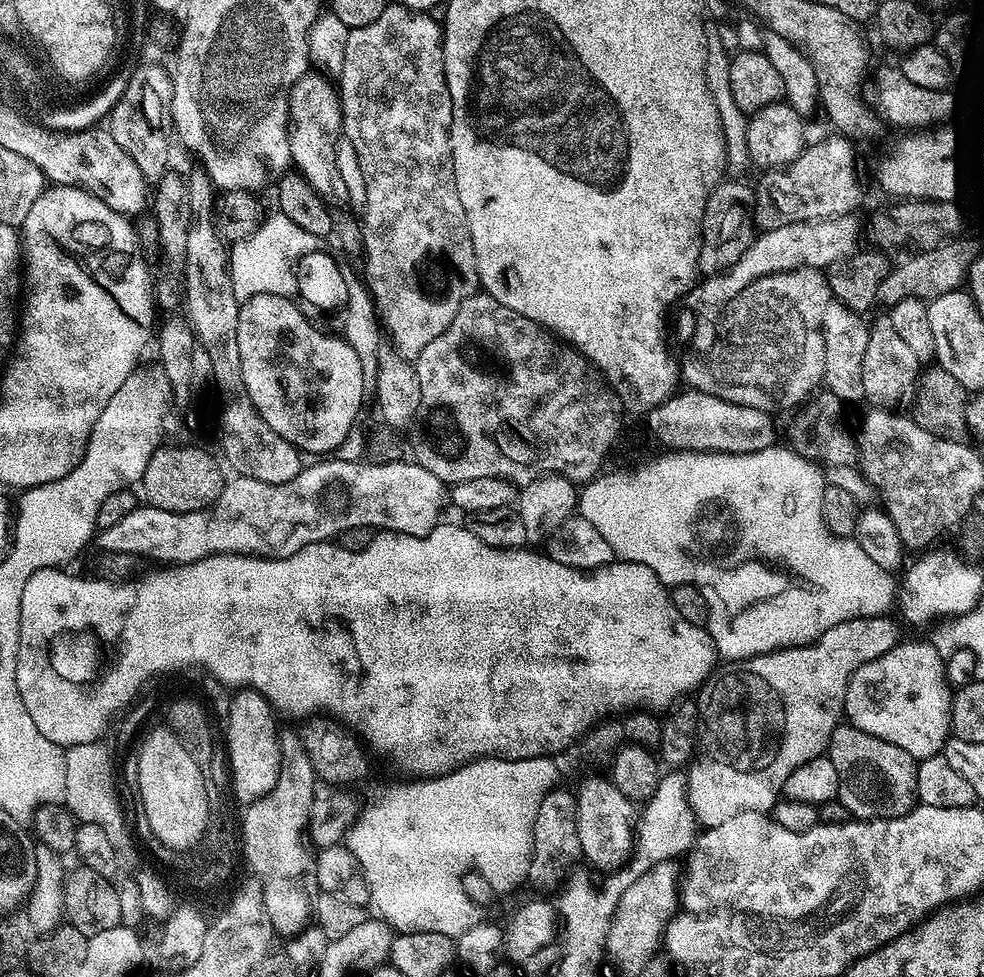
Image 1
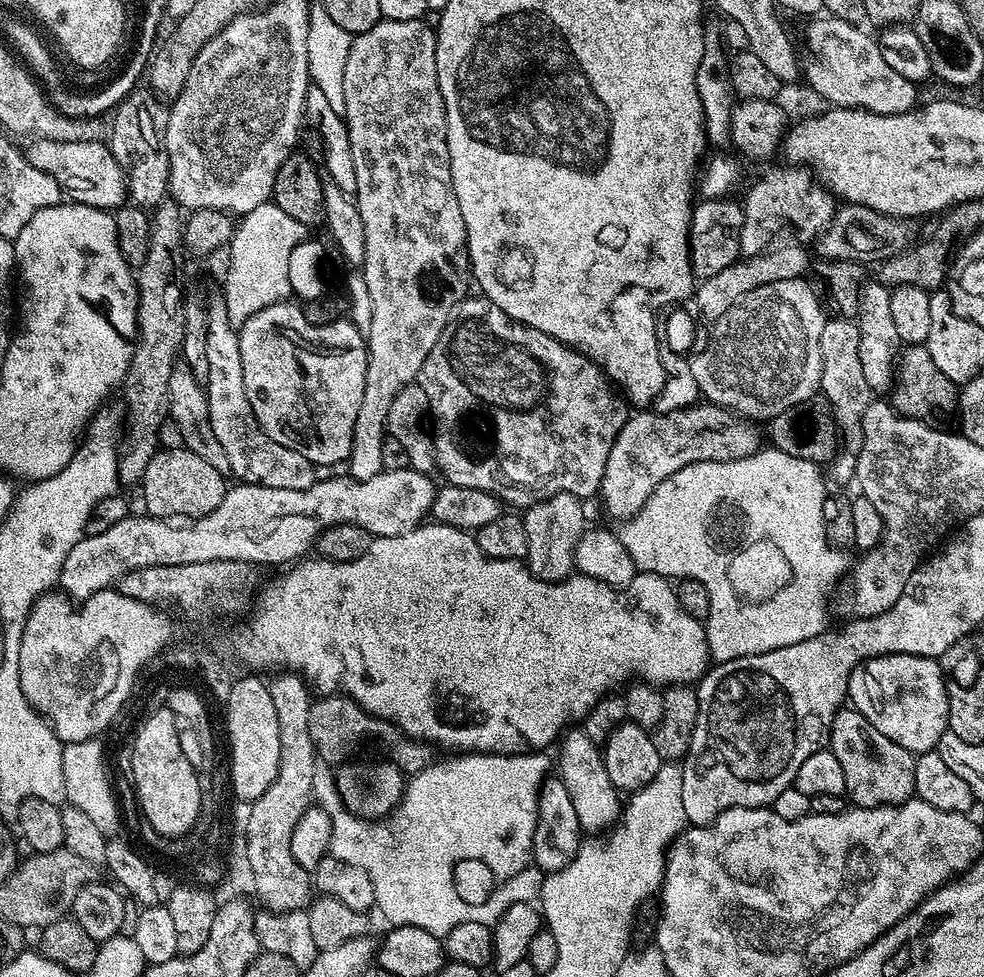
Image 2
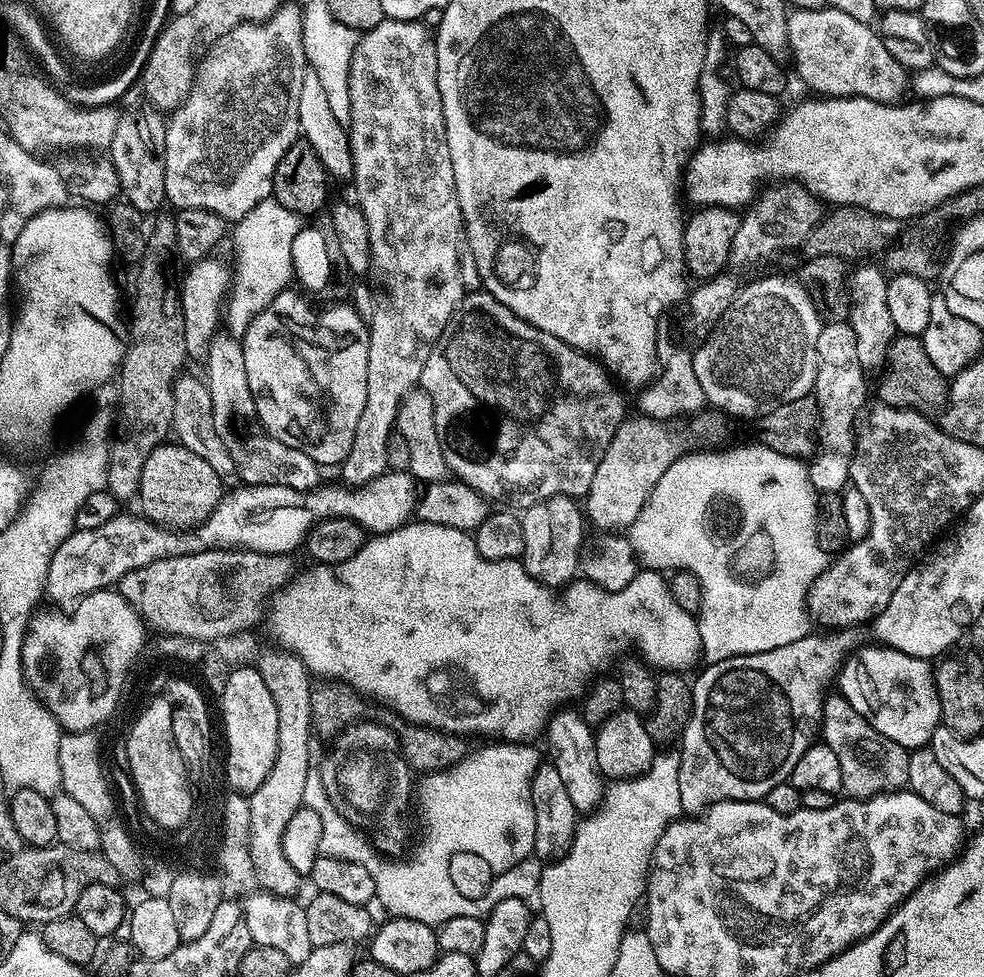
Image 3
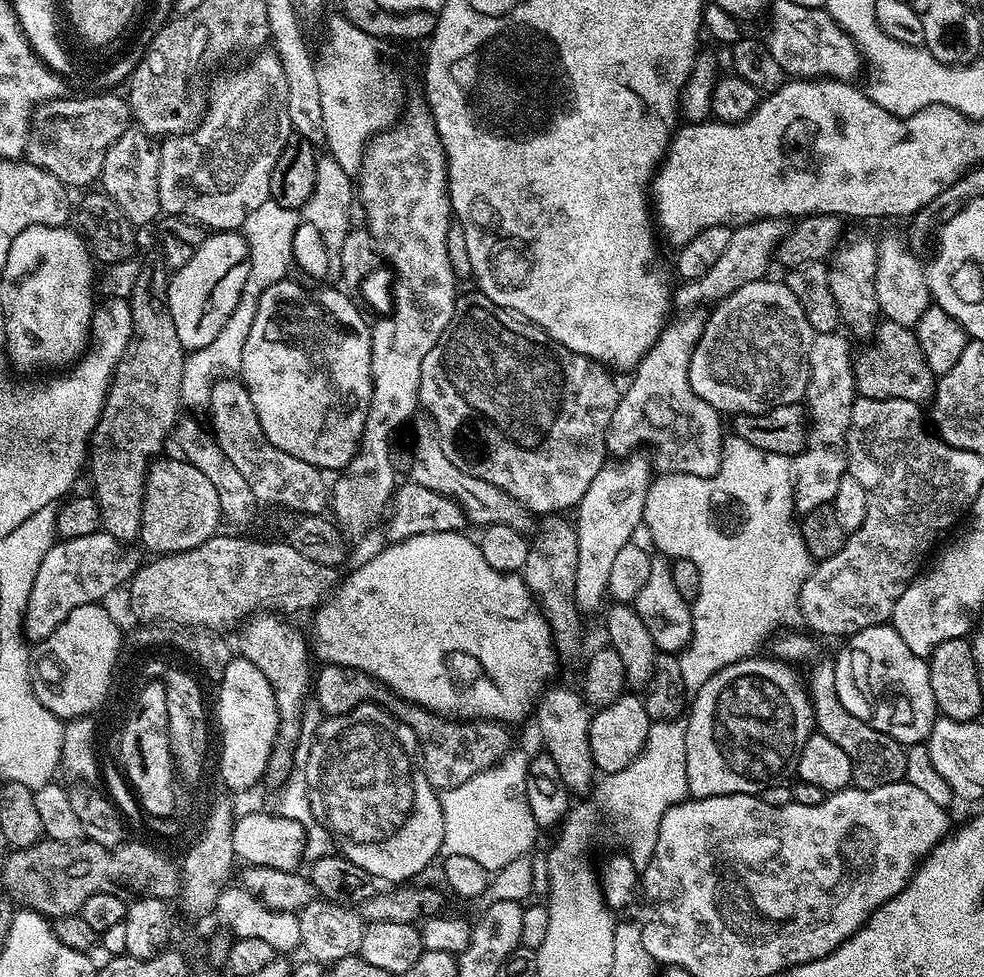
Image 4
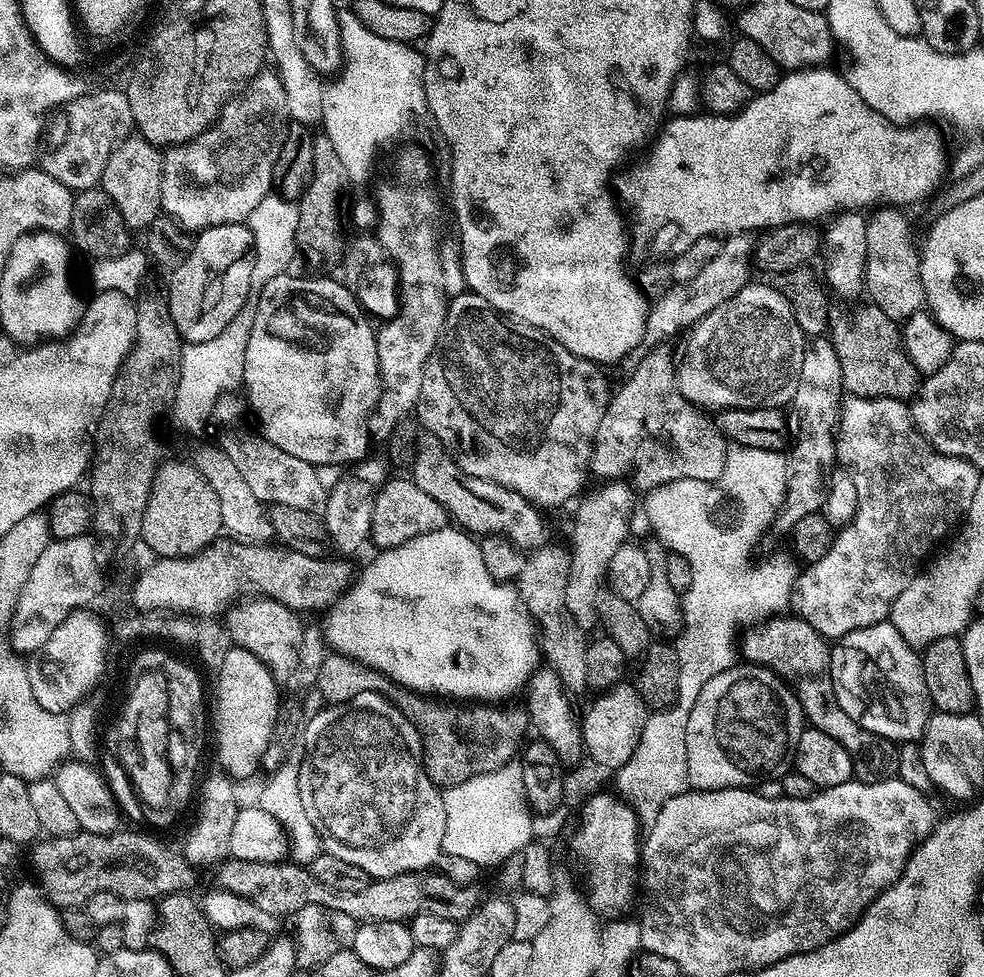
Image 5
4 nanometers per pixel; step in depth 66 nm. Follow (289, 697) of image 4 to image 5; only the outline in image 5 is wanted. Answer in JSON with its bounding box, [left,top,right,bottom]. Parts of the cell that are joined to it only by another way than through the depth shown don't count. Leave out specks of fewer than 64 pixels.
[222,595,306,682]

